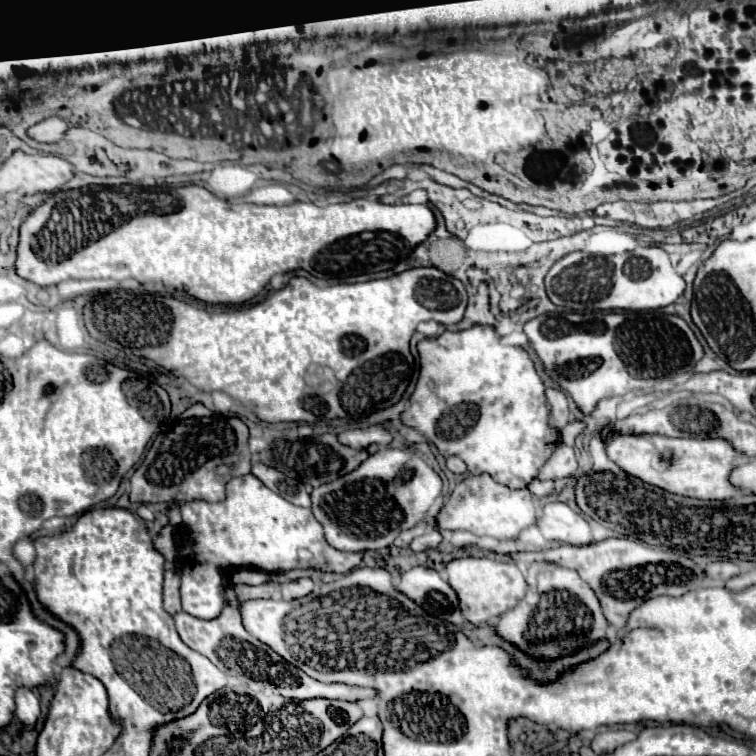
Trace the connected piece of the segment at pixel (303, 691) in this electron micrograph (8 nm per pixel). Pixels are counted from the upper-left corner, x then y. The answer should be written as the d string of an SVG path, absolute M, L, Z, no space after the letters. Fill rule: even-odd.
M286 664L286 676L280 680L284 686L278 688L278 694L294 700L308 700L308 698L338 698L338 700L360 700L360 698L376 698L376 692L370 688L356 688L346 684L322 684L302 670Z

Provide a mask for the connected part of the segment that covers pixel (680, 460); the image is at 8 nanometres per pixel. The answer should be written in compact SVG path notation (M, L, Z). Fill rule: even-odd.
M612 434L606 438L606 454L626 474L640 478L646 484L654 484L666 492L702 498L702 500L726 500L738 490L730 486L730 470L734 462L742 460L726 440L722 438L668 438L660 434Z

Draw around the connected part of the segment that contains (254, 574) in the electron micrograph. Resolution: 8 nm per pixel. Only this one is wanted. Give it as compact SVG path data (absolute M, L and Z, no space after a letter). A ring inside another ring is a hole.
M238 570L232 574L232 584L250 584L250 586L256 586L256 584L264 584L268 582L270 576L266 572L260 572L260 570Z

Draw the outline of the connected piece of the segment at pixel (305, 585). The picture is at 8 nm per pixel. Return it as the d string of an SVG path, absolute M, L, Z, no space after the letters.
M300 578L300 580L292 580L288 584L282 586L282 598L284 600L294 600L294 598L302 598L306 594L310 594L314 588L314 582L310 578Z

